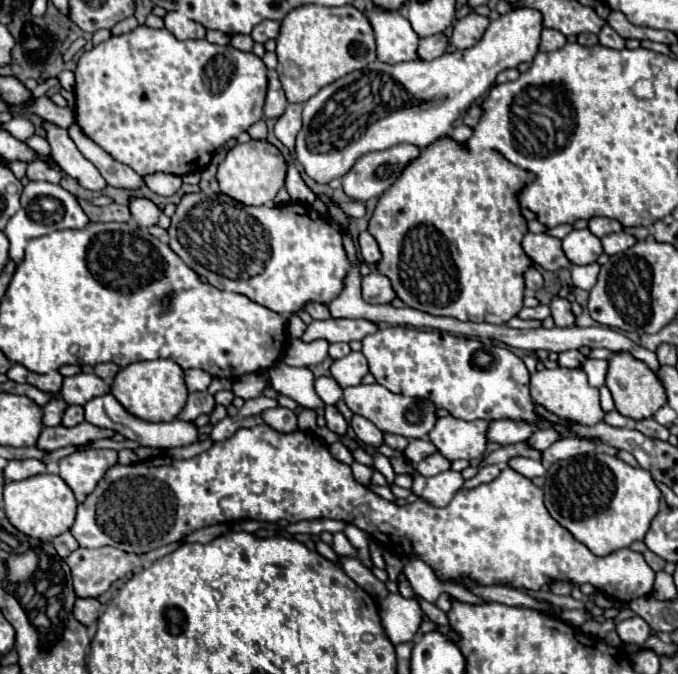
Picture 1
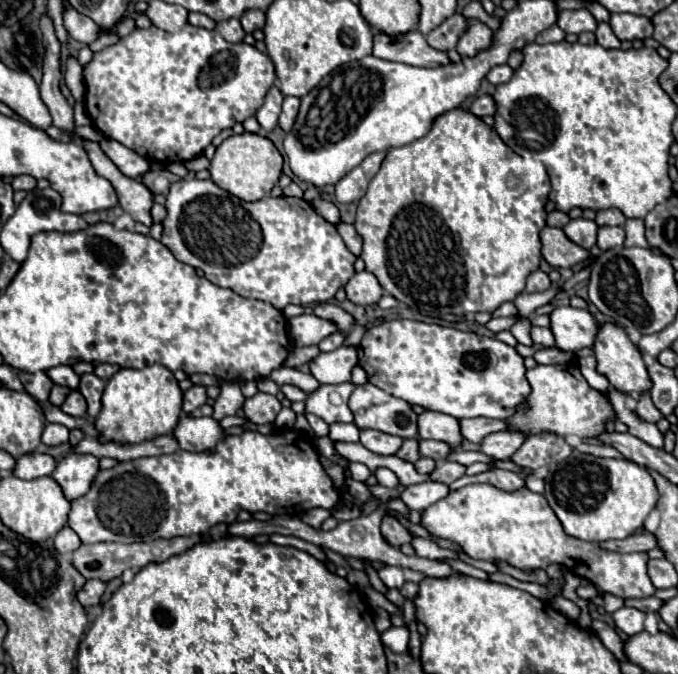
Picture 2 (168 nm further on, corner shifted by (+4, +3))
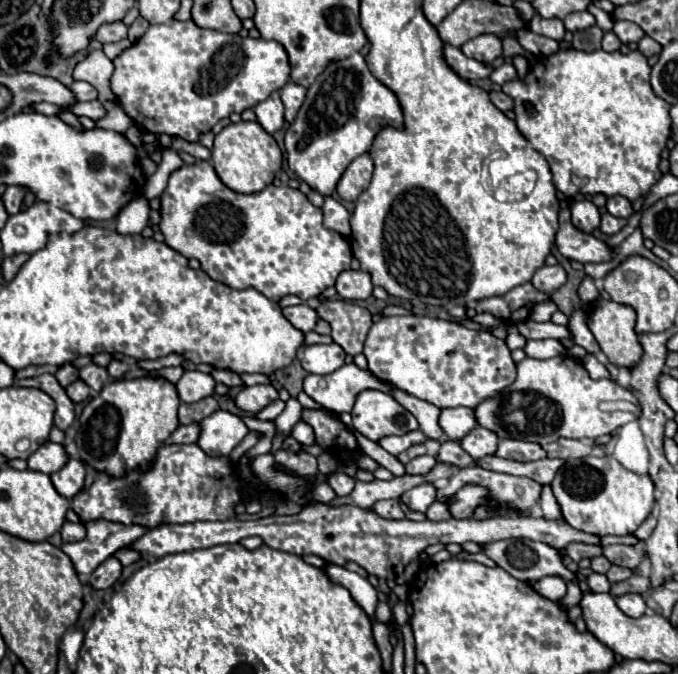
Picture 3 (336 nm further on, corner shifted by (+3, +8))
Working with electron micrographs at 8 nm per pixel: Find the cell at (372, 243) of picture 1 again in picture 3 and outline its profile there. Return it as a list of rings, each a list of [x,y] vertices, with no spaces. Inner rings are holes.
[[[326,196],[326,198],[324,198],[322,212],[324,212],[324,226],[326,226],[326,228],[336,230],[336,232],[340,232],[342,236],[350,236],[350,234],[352,234],[348,210],[346,210],[340,202],[336,202],[332,196]]]

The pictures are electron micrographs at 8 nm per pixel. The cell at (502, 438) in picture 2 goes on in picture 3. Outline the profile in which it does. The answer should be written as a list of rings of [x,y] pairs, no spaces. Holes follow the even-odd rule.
[[[474,428],[468,436],[464,436],[460,440],[460,446],[474,458],[482,458],[488,454],[496,452],[496,444],[500,442],[500,438],[496,436],[496,432],[488,432],[488,428]]]

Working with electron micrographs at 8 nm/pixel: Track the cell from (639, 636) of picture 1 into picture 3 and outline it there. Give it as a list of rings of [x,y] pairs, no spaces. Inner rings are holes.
[[[624,594],[620,598],[616,598],[616,606],[632,618],[640,618],[646,612],[646,604],[644,598],[640,594]]]

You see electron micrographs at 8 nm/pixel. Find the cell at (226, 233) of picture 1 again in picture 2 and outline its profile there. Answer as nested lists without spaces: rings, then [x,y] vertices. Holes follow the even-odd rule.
[[[181,179],[171,185],[165,207],[167,217],[163,219],[161,243],[175,259],[203,271],[211,283],[227,287],[241,297],[271,303],[279,311],[291,303],[303,307],[327,303],[355,273],[353,263],[357,257],[345,247],[335,225],[317,215],[305,199],[281,195],[247,203],[217,187],[211,179]]]

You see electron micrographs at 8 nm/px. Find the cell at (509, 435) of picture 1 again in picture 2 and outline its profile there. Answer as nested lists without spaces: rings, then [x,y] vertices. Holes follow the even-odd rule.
[[[473,417],[473,419],[459,419],[459,429],[463,439],[479,443],[487,433],[495,431],[505,431],[507,425],[505,421],[499,419],[487,419],[487,417]]]

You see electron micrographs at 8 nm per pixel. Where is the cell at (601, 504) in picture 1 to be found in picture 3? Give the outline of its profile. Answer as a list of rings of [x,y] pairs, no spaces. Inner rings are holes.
[[[584,456],[566,460],[550,486],[562,508],[564,520],[576,530],[598,536],[626,536],[636,532],[654,506],[654,484],[650,476],[624,468],[612,456]]]

